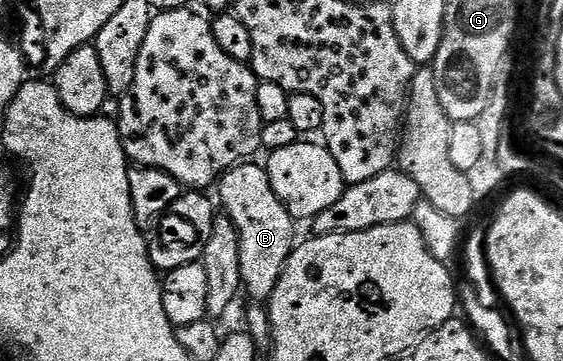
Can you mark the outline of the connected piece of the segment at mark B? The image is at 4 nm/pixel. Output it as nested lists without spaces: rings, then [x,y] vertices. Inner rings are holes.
[[[250,160],[231,168],[216,183],[215,191],[221,197],[224,217],[231,219],[239,232],[242,291],[246,295],[249,293],[254,303],[265,304],[275,292],[275,284],[279,284],[279,276],[283,276],[283,268],[293,254],[295,219],[289,215],[279,196],[275,196],[268,169],[264,165],[256,166],[257,164]]]

